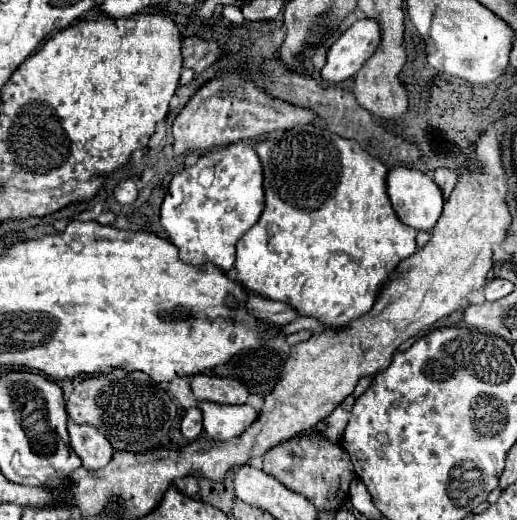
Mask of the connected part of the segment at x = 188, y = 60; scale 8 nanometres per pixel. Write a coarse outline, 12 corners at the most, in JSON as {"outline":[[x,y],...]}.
{"outline":[[183,41],[183,65],[201,73],[219,57],[219,45]]}

